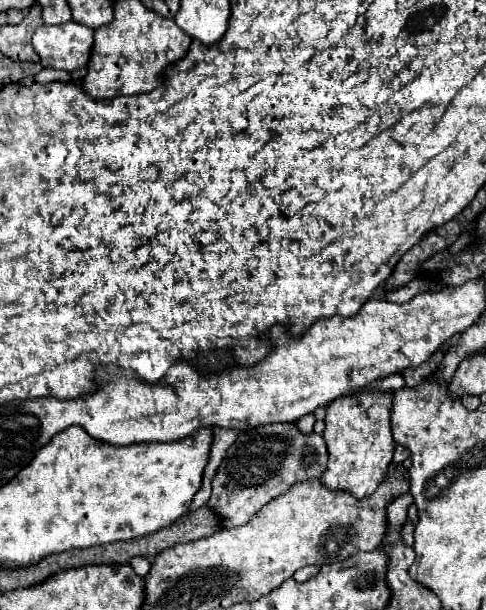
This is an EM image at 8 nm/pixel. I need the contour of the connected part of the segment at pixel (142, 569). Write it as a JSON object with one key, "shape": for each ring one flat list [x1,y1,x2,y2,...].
{"shape":[[135,557,135,559,131,559,129,565,133,567,133,571,135,571,139,577,145,577,145,575,149,573,149,569,151,569,149,559,143,559,143,557]]}

